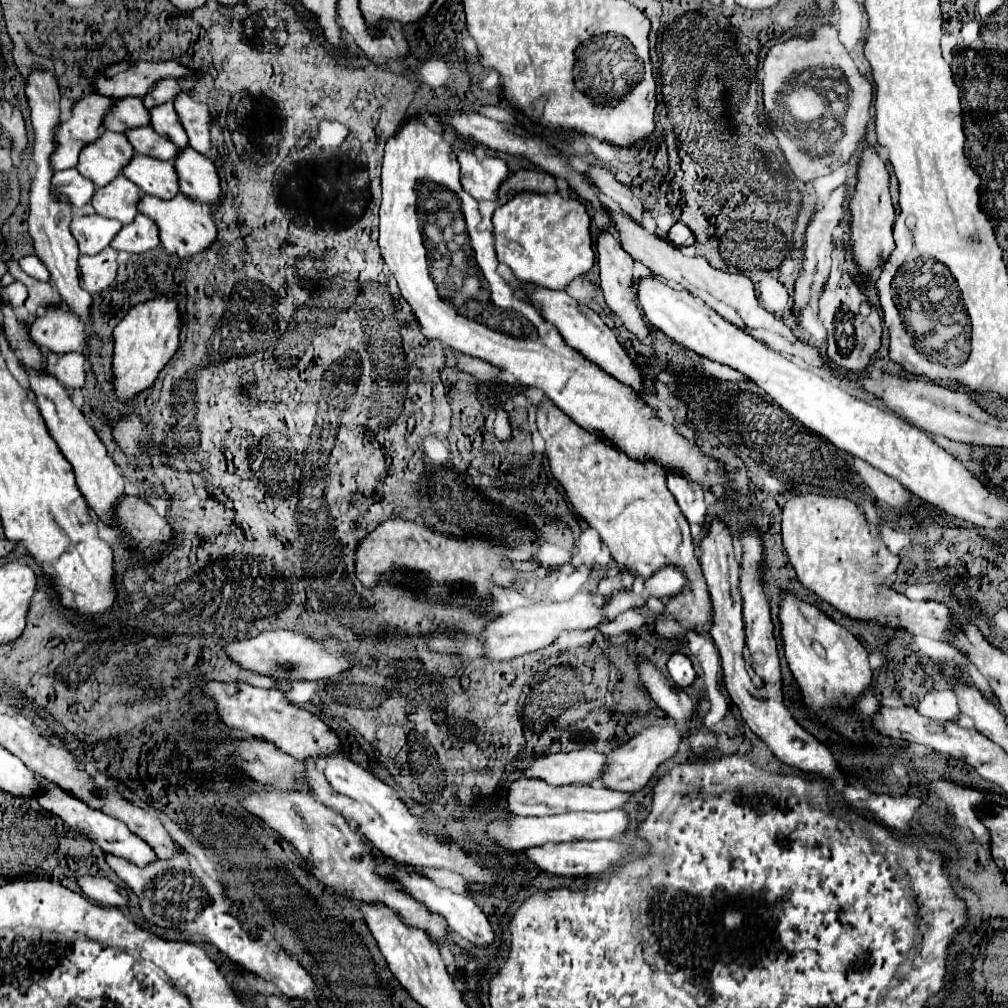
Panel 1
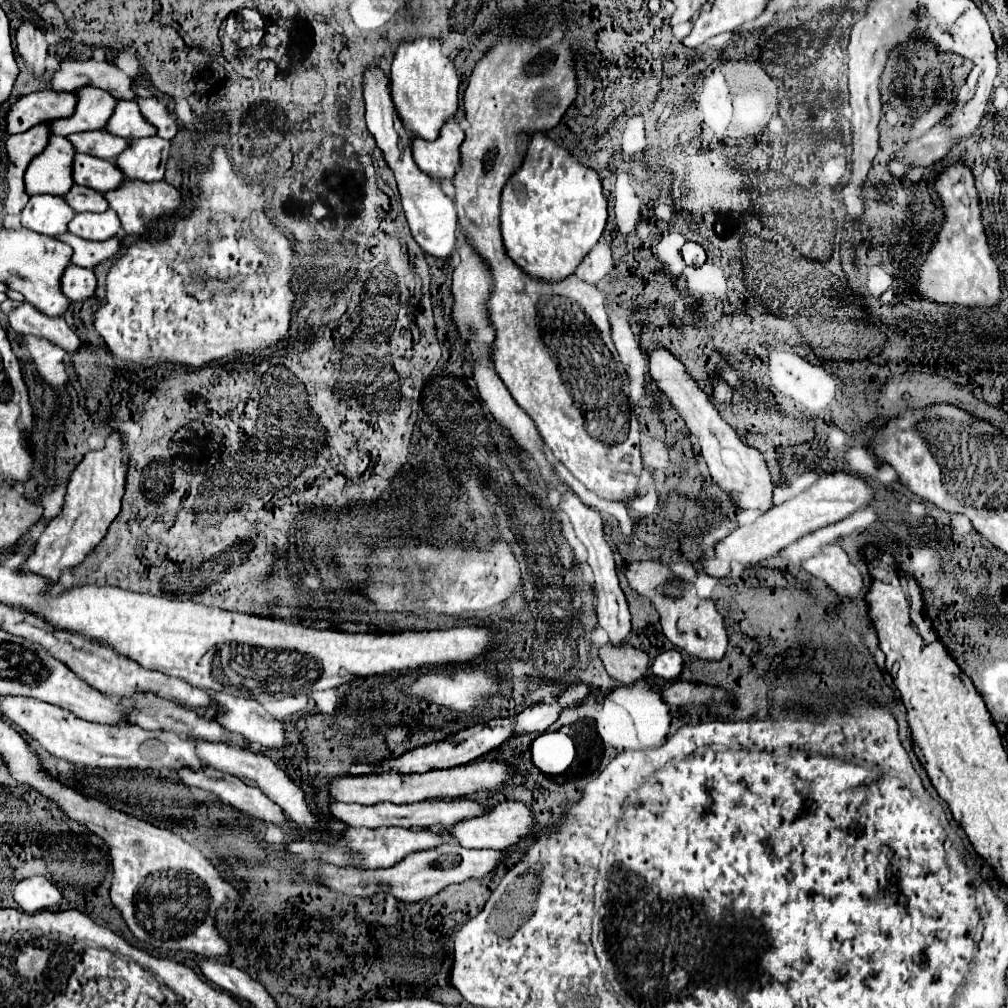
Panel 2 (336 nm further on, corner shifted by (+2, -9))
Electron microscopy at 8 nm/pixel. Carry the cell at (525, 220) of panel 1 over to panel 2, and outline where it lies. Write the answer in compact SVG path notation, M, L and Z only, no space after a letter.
M534 134L528 144L528 152L520 170L514 172L512 180L502 190L502 238L508 256L530 276L542 282L560 282L574 274L582 258L598 244L606 226L606 196L602 194L600 178L594 170L580 164L570 152L556 146L544 134Z

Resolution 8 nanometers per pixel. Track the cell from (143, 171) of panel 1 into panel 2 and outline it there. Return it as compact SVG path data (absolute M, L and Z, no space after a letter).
M76 154L76 158L74 158L74 182L106 194L106 192L122 186L124 174L110 160L98 160L94 156Z

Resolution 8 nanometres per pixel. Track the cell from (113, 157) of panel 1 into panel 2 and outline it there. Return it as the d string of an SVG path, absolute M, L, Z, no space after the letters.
M52 136L50 144L38 154L24 176L26 192L32 194L56 194L64 196L72 186L72 164L76 150L64 136Z

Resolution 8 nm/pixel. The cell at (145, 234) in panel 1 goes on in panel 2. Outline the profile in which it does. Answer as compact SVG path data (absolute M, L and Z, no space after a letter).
M66 232L58 238L74 248L72 264L82 266L82 268L94 268L96 264L116 256L118 250L122 248L122 238L120 236L114 236L114 238L104 240L104 242L90 242L90 240L82 240L82 238Z

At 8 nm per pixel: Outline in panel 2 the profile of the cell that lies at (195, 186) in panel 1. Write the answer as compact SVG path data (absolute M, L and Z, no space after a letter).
M160 136L138 138L130 142L130 148L118 156L116 164L130 180L156 182L164 178L164 166L168 160L168 140Z

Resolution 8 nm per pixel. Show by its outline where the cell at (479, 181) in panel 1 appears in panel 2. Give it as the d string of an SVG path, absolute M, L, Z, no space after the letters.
M456 120L446 122L440 138L426 142L420 138L412 140L414 162L422 172L434 176L436 180L452 180L460 166L460 144L464 142L464 132Z

